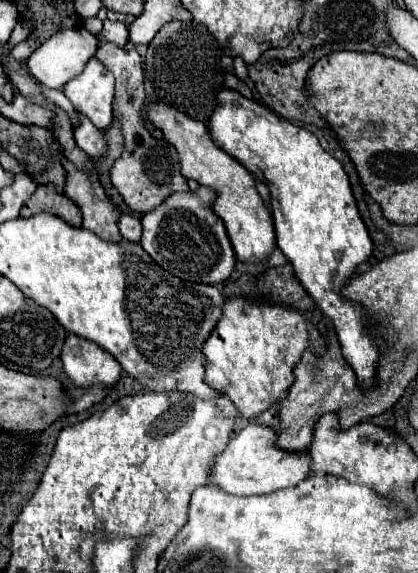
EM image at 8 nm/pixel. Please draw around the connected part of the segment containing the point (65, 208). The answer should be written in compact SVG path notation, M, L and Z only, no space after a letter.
M38 186L36 192L30 196L30 200L22 206L20 216L30 218L36 216L38 212L60 216L64 222L76 228L82 224L82 214L78 206L74 206L74 202L70 202L64 194L58 194L52 186Z

